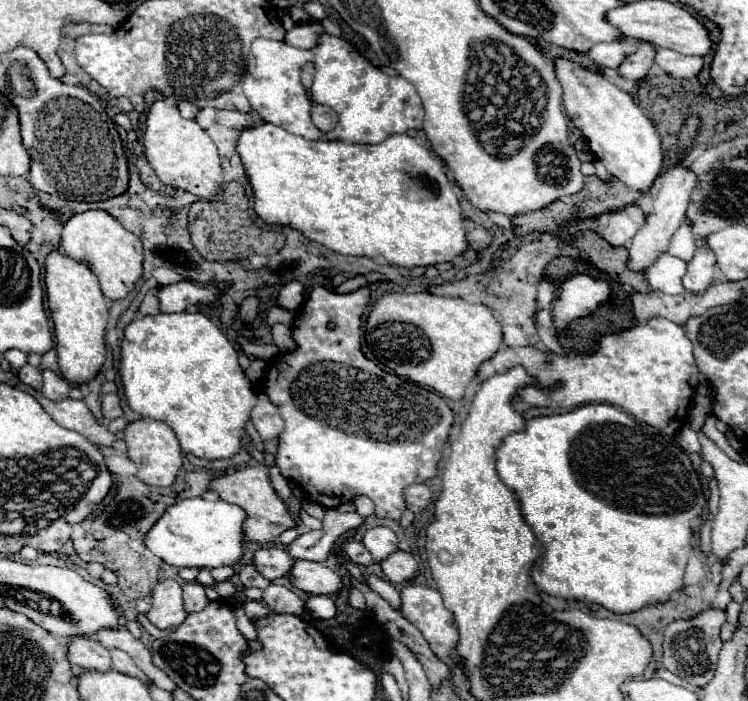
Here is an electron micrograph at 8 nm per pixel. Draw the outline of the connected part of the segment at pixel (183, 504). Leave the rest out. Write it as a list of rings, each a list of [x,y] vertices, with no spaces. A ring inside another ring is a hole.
[[[185,498],[167,508],[167,512],[149,530],[145,544],[153,554],[161,556],[163,562],[177,568],[233,566],[243,556],[245,518],[245,510],[237,504],[229,504],[223,500],[211,502],[205,498]]]

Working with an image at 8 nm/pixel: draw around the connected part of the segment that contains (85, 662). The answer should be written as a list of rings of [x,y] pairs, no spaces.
[[[75,636],[69,642],[69,662],[97,672],[107,672],[111,668],[109,650],[103,648],[95,638],[87,636]]]

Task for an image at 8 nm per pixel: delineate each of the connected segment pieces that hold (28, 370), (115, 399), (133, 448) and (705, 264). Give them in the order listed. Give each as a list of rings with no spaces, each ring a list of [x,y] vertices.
[[[25,364],[25,366],[17,372],[17,376],[19,376],[21,382],[25,382],[27,386],[31,386],[31,388],[35,388],[35,390],[39,390],[41,384],[43,384],[41,370],[35,368],[35,366],[31,366],[31,364]]]
[[[115,392],[103,396],[103,416],[105,416],[107,420],[115,420],[115,418],[123,416],[121,400],[119,400],[119,396],[117,396]]]
[[[151,418],[131,422],[125,428],[125,442],[127,442],[129,458],[139,468],[139,472],[137,472],[139,480],[143,480],[145,484],[151,484],[151,486],[171,486],[173,484],[179,468],[183,466],[183,452],[181,452],[175,432],[165,422],[151,420]]]
[[[695,240],[697,250],[693,260],[687,264],[687,272],[683,276],[683,284],[689,292],[703,294],[711,282],[713,282],[713,272],[715,272],[715,252],[707,246],[705,240]]]

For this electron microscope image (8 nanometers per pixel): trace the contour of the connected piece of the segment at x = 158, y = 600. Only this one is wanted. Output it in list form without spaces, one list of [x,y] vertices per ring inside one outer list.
[[[161,580],[153,590],[151,610],[147,618],[157,628],[177,628],[185,622],[187,610],[181,598],[181,584],[177,580]]]

